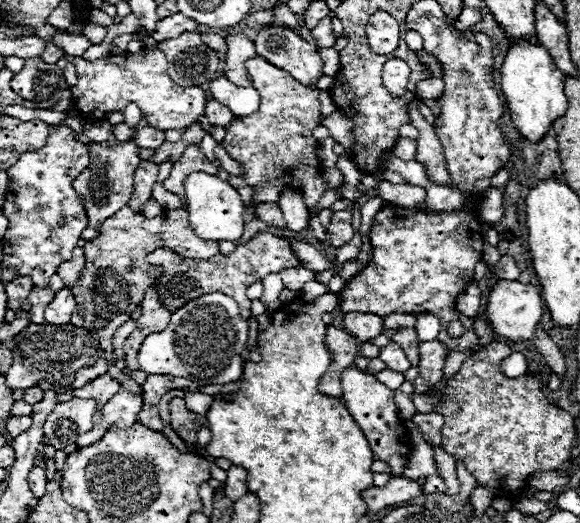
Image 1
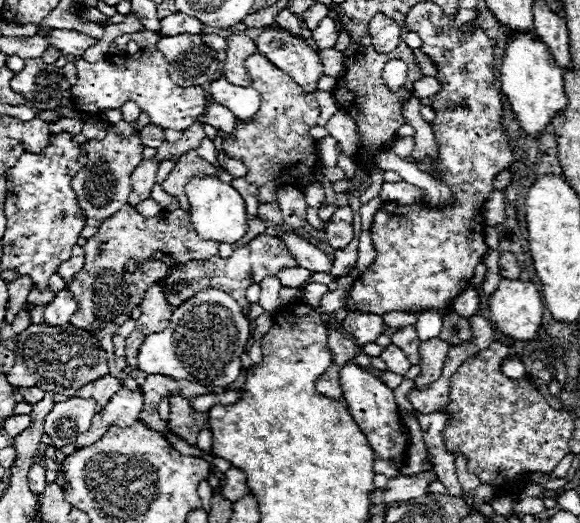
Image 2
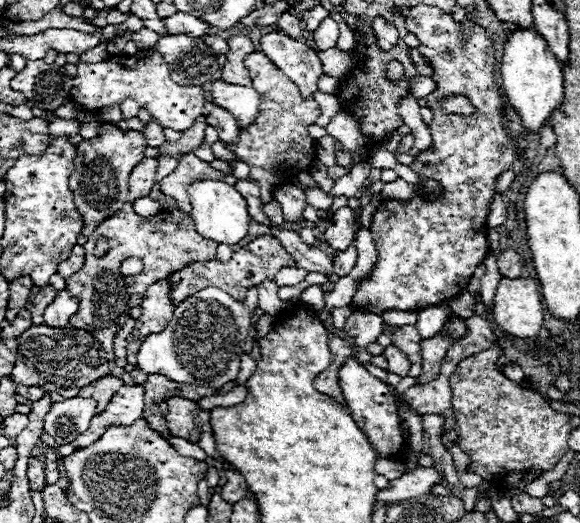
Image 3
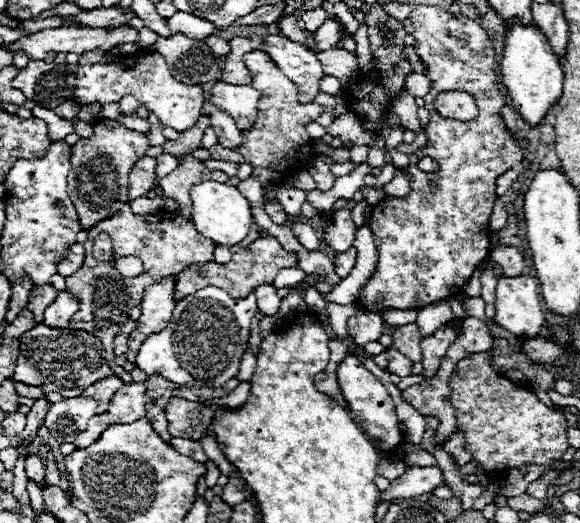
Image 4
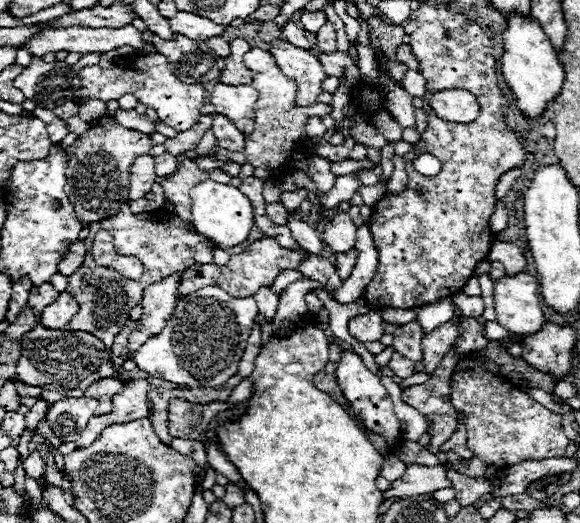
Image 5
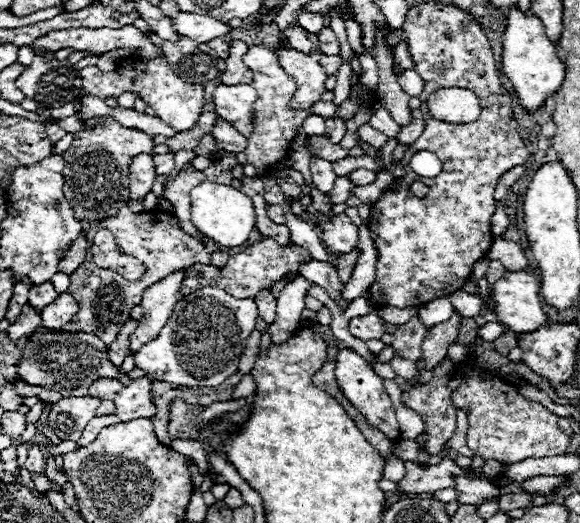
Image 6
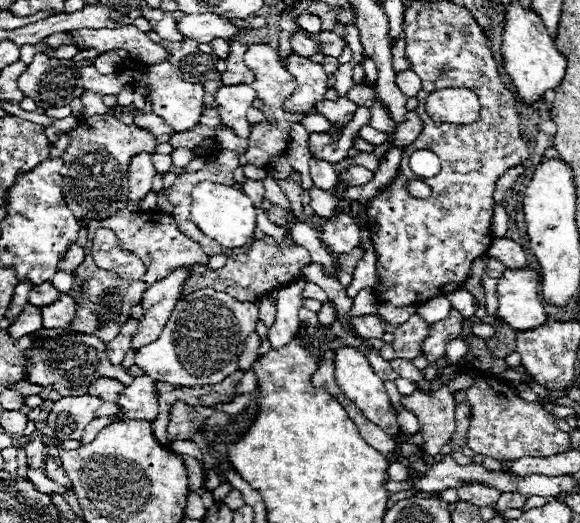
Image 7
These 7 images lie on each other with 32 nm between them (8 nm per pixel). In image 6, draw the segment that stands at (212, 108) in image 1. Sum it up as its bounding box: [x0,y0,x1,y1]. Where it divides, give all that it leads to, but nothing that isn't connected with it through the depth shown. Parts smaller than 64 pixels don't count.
[214,118,246,152]

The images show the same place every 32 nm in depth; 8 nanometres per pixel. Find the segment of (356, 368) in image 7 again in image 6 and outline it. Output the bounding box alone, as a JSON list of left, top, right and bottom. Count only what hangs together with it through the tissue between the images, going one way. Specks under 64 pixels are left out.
[336,348,400,442]

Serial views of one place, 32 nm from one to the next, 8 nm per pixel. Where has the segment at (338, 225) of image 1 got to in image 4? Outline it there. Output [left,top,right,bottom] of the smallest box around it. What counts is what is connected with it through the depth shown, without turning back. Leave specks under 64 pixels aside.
[322,208,356,252]

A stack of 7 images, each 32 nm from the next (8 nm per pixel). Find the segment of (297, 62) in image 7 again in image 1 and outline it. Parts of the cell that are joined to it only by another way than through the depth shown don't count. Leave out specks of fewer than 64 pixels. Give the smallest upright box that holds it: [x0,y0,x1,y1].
[254,24,322,86]

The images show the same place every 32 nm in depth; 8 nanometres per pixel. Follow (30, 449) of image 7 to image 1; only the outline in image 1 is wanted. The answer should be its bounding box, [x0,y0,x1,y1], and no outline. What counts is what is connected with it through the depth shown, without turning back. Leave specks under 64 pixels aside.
[28,466,46,498]

